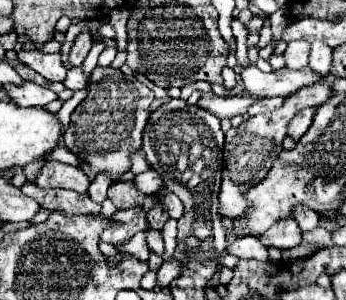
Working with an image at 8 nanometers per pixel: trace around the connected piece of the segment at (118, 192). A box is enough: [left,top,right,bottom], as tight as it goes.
[108,181,144,209]

